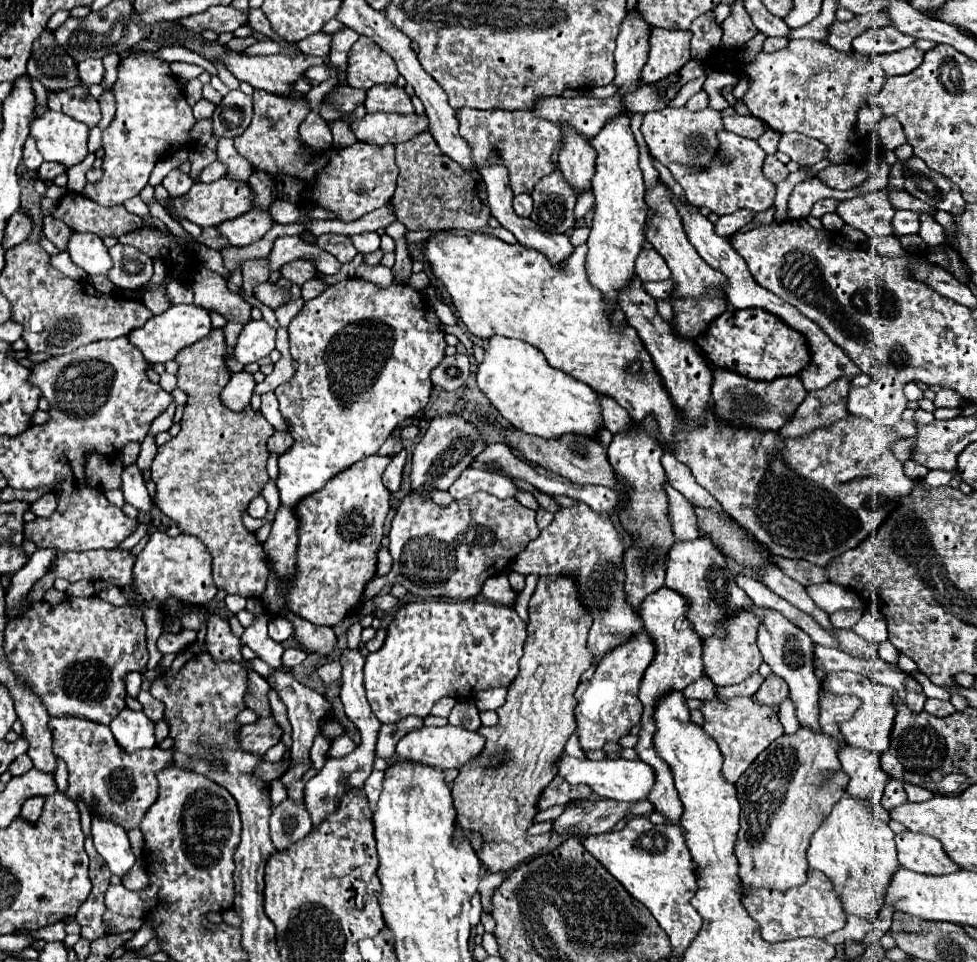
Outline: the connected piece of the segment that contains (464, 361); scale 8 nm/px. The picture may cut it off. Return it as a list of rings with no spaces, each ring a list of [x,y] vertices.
[[[454,355],[454,357],[444,357],[444,361],[432,369],[430,381],[436,387],[442,387],[446,391],[456,391],[460,389],[470,375],[470,361],[466,355]]]

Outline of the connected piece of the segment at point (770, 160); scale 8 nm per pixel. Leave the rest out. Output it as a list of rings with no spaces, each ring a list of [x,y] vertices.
[[[768,155],[768,157],[764,159],[762,171],[764,171],[764,175],[766,175],[772,183],[780,183],[780,181],[784,181],[784,179],[788,177],[786,165],[780,163],[780,161],[776,159],[776,155]]]

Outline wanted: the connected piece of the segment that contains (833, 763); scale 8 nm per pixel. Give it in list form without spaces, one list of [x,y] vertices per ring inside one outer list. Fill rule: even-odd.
[[[820,687],[820,731],[814,733],[810,727],[800,727],[792,735],[778,737],[768,749],[764,749],[758,759],[746,769],[746,773],[736,781],[738,803],[740,803],[740,831],[736,841],[736,857],[740,863],[740,879],[746,887],[766,887],[766,889],[790,889],[806,883],[806,849],[810,845],[812,833],[824,821],[826,813],[842,799],[848,785],[846,773],[842,773],[838,761],[838,741],[844,741],[838,725],[850,719],[860,707],[860,699],[854,695],[830,695]]]

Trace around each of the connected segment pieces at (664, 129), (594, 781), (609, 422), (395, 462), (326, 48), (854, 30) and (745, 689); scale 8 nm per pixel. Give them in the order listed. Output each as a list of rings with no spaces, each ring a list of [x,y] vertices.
[[[666,107],[662,111],[654,111],[644,115],[642,121],[642,135],[648,143],[650,155],[660,161],[662,165],[668,163],[680,163],[688,169],[694,169],[696,173],[702,169],[708,169],[714,159],[718,159],[718,133],[724,131],[722,113],[714,109],[702,109],[702,111],[688,111],[686,107]]]
[[[562,755],[556,761],[556,773],[566,779],[570,785],[588,785],[596,795],[604,799],[614,801],[642,801],[648,797],[652,785],[654,785],[654,769],[642,761],[626,761],[626,759],[602,759],[602,761],[590,761],[590,759],[576,759],[570,755]]]
[[[600,395],[600,405],[602,405],[602,417],[604,417],[604,425],[612,435],[622,433],[622,429],[626,429],[626,425],[630,425],[630,417],[626,413],[626,409],[622,409],[618,403],[614,403],[610,397]]]
[[[402,449],[402,451],[394,453],[390,465],[386,467],[386,471],[384,471],[384,475],[382,475],[382,481],[384,481],[384,485],[386,485],[386,489],[388,489],[390,493],[396,493],[396,491],[400,489],[404,465],[406,465],[406,451]]]
[[[314,33],[314,35],[298,41],[296,45],[298,45],[298,47],[302,49],[302,53],[306,53],[306,55],[318,55],[318,57],[322,57],[322,59],[324,59],[324,65],[330,67],[330,59],[326,59],[328,53],[330,53],[330,39],[332,39],[332,37],[326,35],[326,33]]]
[[[878,11],[878,13],[866,13],[866,15],[856,15],[854,19],[850,21],[834,21],[830,27],[828,27],[828,43],[838,49],[838,51],[852,51],[852,39],[858,37],[862,31],[866,31],[868,27],[886,27],[886,25],[892,25],[890,17],[886,17],[884,11]]]
[[[754,671],[752,677],[748,677],[746,681],[738,683],[738,685],[732,685],[732,687],[722,687],[722,695],[726,695],[726,697],[736,697],[736,695],[754,695],[754,693],[758,691],[758,687],[762,685],[762,681],[764,681],[764,677],[762,677],[758,671]]]

